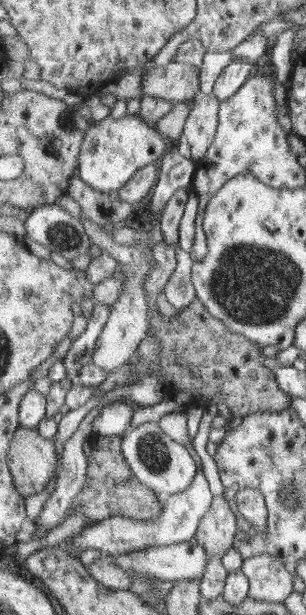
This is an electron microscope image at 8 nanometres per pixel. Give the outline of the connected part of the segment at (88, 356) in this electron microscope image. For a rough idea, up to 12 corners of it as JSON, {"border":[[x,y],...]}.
{"border":[[94,302],[86,331],[64,360],[77,382],[81,369],[94,363],[97,341],[112,306]]}

